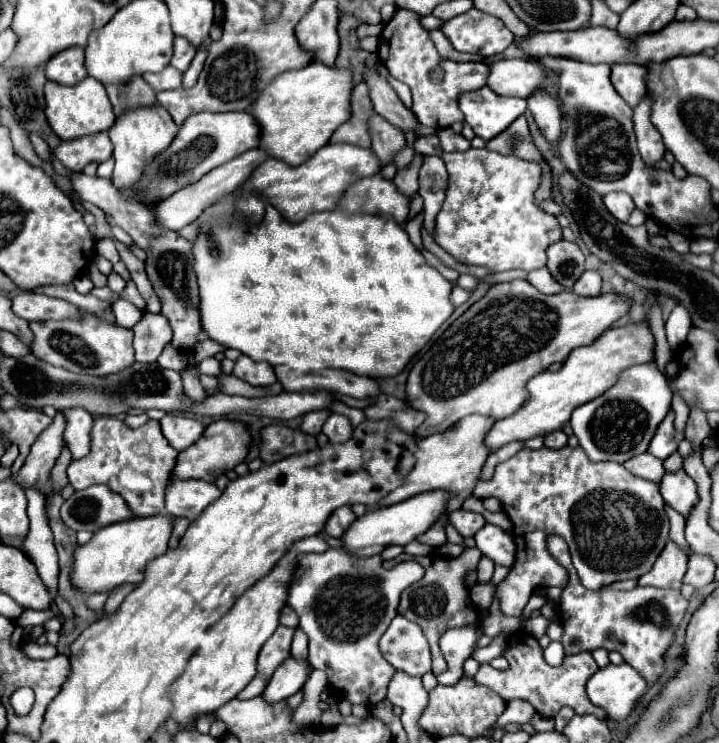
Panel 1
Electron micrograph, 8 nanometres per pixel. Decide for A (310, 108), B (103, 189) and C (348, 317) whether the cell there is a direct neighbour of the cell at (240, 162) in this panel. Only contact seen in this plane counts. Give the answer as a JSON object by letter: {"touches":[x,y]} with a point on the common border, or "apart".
{"A":{"touches":[265,150]},"B":{"touches":[160,224]},"C":{"touches":[214,203]}}

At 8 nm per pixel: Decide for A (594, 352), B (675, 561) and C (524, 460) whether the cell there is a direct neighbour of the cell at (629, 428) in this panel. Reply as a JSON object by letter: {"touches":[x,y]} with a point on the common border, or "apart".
{"A":{"touches":[611,387]},"B":"apart","C":{"touches":[597,461]}}

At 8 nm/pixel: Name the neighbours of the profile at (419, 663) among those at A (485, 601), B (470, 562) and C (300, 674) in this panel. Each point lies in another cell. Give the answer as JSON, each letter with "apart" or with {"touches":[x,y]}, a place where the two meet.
{"A":"apart","B":{"touches":[422,633]},"C":"apart"}

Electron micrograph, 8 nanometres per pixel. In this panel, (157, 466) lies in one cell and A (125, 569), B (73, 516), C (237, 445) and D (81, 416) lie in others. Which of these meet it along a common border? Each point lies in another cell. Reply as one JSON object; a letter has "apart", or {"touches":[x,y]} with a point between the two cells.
{"A":{"touches":[150,515]},"B":{"touches":[114,491]},"C":{"touches":[175,464]},"D":{"touches":[89,441]}}

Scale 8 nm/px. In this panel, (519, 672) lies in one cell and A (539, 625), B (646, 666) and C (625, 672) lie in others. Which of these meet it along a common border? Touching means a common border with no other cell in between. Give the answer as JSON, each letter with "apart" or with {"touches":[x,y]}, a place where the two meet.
{"A":{"touches":[529,634]},"B":{"touches":[578,653]},"C":{"touches":[588,696]}}

